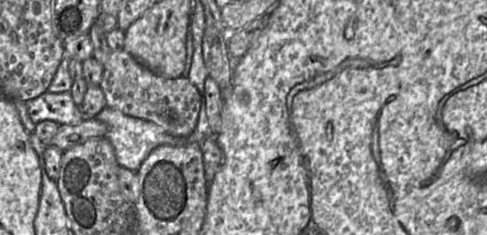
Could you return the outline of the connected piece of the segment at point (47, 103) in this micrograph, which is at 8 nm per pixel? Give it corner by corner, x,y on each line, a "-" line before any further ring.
48,90
26,103
28,115
35,124
51,120
60,125
79,125
85,118
74,102
71,91
52,93

